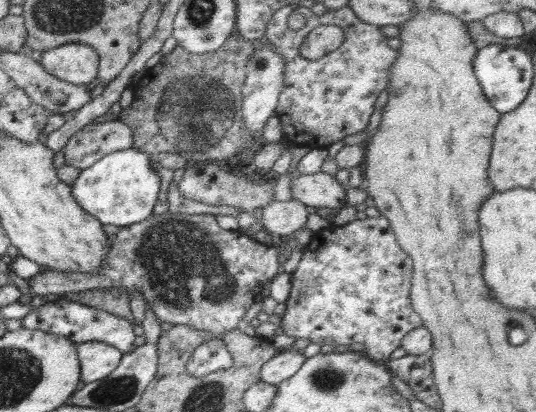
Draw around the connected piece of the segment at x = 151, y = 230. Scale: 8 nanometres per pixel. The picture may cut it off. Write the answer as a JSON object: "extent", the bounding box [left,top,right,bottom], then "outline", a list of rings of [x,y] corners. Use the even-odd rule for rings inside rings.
{"extent":[27,213,282,337],"outline":[[[171,213],[151,214],[140,223],[119,228],[114,243],[108,249],[107,259],[98,272],[58,272],[47,270],[27,279],[29,289],[36,295],[64,294],[68,292],[112,289],[118,287],[132,297],[135,291],[142,294],[146,306],[150,306],[160,321],[172,325],[190,326],[211,332],[219,337],[232,329],[242,327],[242,317],[254,305],[257,296],[265,293],[271,279],[281,273],[282,258],[276,245],[268,246],[250,238],[238,230],[226,230],[218,226],[212,214]]]}

